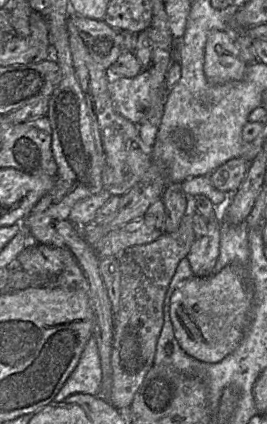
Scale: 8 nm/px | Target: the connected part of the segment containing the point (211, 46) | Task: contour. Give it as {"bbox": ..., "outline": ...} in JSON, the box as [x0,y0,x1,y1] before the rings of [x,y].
{"bbox":[204,30,246,84],"outline":[[[224,30],[209,32],[204,52],[204,73],[212,84],[226,84],[244,78],[246,63],[234,38]]]}

